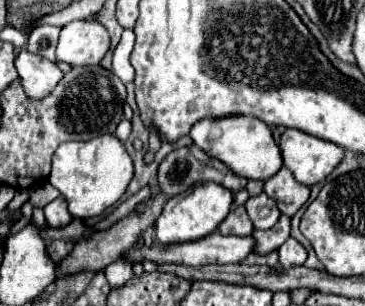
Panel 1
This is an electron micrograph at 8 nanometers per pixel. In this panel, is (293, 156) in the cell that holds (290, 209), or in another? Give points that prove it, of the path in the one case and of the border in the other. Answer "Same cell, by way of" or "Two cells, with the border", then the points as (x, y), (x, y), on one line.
Two cells, with the border (284, 166), (291, 171), (293, 177), (299, 183), (310, 187)

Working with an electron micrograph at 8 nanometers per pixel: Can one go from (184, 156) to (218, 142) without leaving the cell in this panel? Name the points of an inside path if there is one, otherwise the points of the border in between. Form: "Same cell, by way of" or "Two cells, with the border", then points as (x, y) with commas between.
Two cells, with the border (194, 144), (205, 151), (207, 155), (220, 159), (235, 175), (240, 175), (248, 180)

